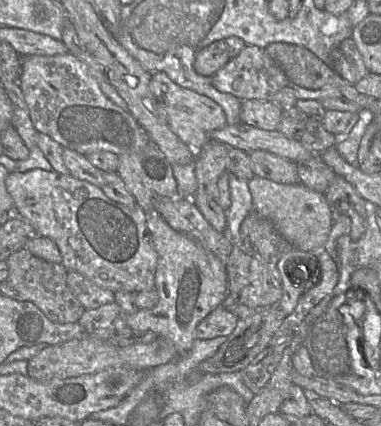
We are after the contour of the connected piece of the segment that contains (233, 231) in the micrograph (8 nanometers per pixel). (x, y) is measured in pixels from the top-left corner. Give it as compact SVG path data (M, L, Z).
M229 174L231 204L226 211L228 238L235 244L239 239L239 230L243 220L253 211L252 195L249 190L249 181Z

